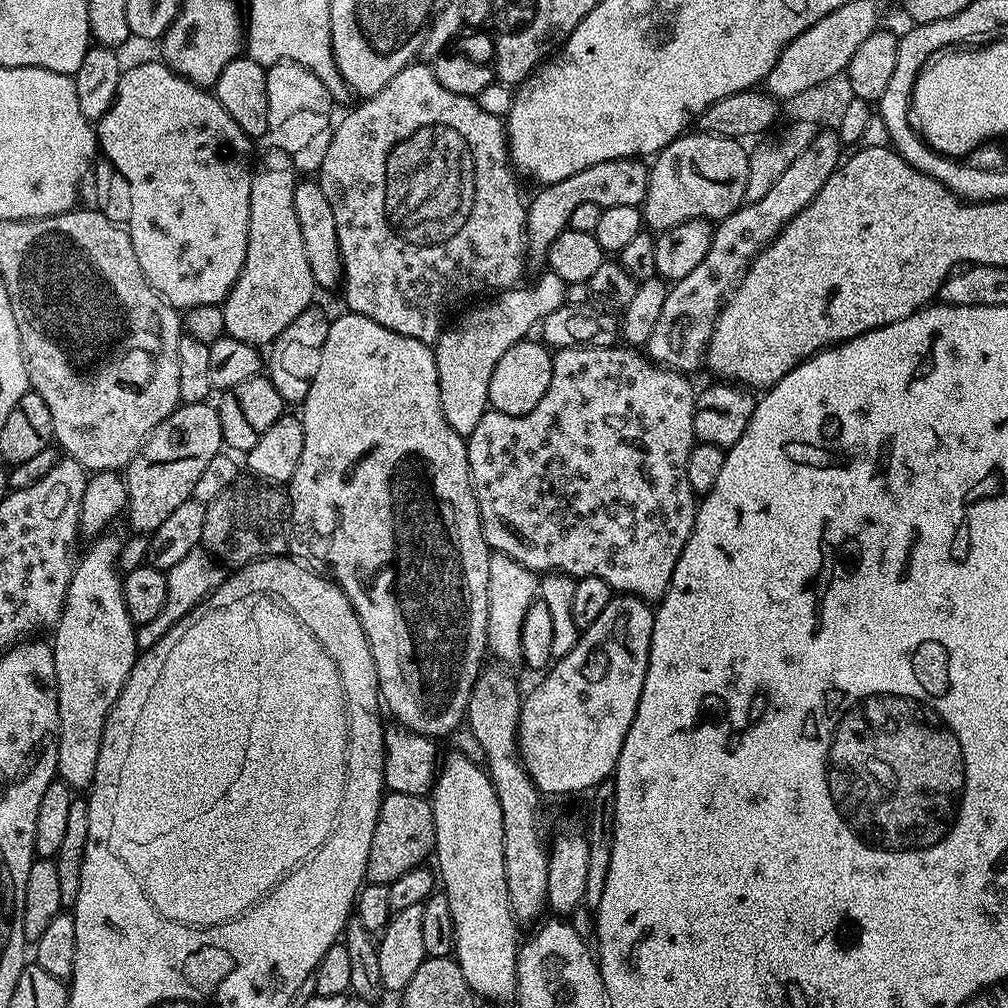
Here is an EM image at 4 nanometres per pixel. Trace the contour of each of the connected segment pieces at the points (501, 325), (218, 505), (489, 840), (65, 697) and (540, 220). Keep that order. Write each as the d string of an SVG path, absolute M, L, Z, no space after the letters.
M550 270L545 271L545 276L533 288L524 287L509 288L489 299L492 301L481 308L469 307L469 312L456 325L453 323L445 327L434 345L442 414L446 414L446 422L450 422L450 426L459 436L467 438L474 434L474 426L478 426L485 412L489 411L490 374L494 374L498 358L502 358L502 354L506 354L510 346L525 339L531 333L528 331L532 327L533 331L544 317L565 303L564 280Z
M244 474L206 505L206 523L202 526L200 543L204 551L215 556L221 565L235 570L252 560L263 560L265 556L284 556L287 548L290 548L290 536L289 533L288 536L284 533L284 524L286 528L285 493L277 485L251 474Z
M452 752L445 760L443 757L439 765L436 782L430 793L436 827L434 861L437 864L435 867L438 869L439 883L442 885L444 897L450 902L450 914L454 918L454 959L460 965L466 982L477 997L484 999L485 996L488 1000L511 999L516 994L518 921L512 913L510 894L506 886L506 862L502 854L502 806L487 771L477 764L460 752Z
M108 535L95 537L89 543L92 545L88 553L81 555L73 567L64 609L54 624L56 637L50 640L58 682L60 723L56 770L59 779L73 790L87 790L92 786L103 727L138 655L137 625L132 623L126 610L124 581L118 571L122 540Z
M640 158L627 160L611 160L598 162L586 170L578 170L578 174L570 174L570 178L562 178L562 182L545 184L526 208L528 226L526 229L527 245L540 254L547 253L548 248L568 228L570 213L582 202L594 200L602 202L604 208L610 206L643 205L648 189L649 165Z

